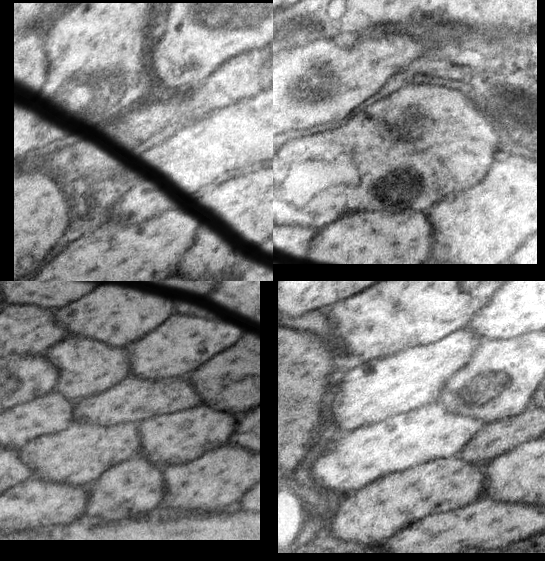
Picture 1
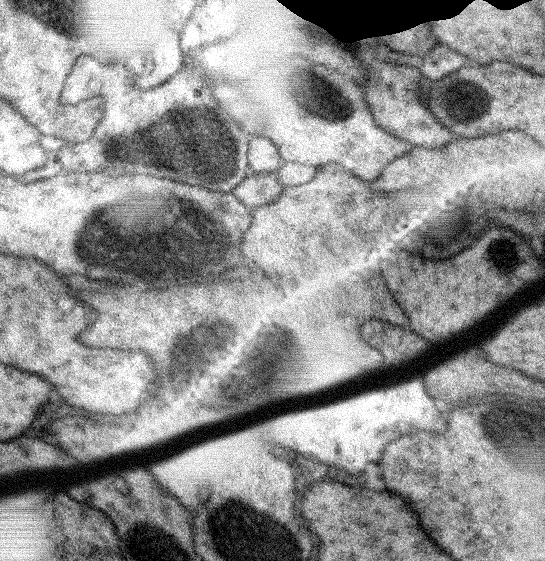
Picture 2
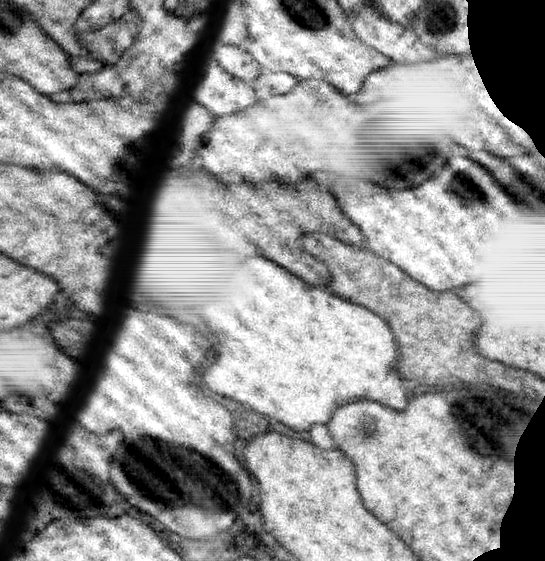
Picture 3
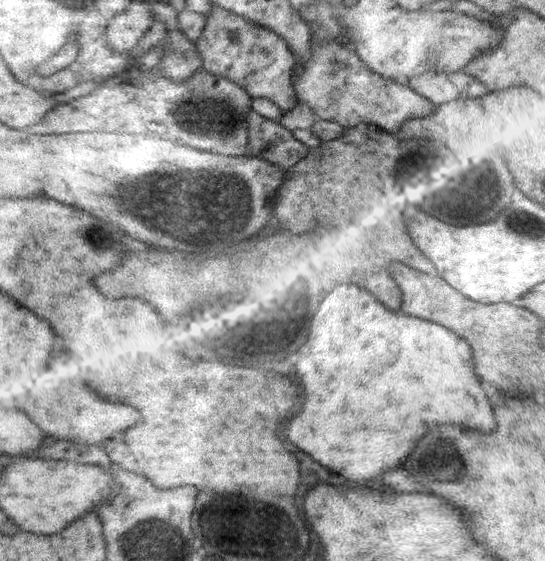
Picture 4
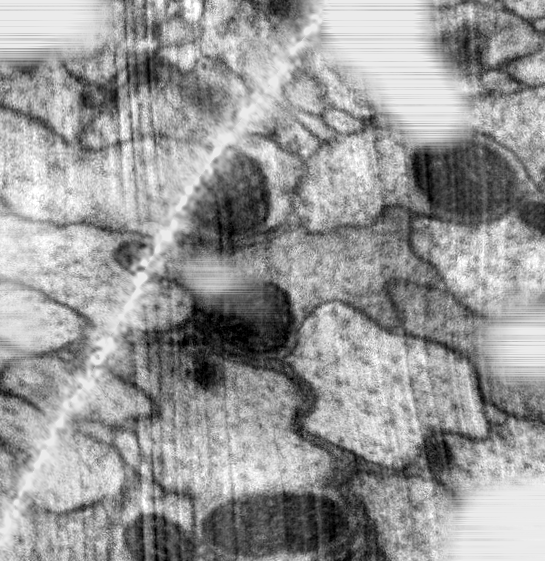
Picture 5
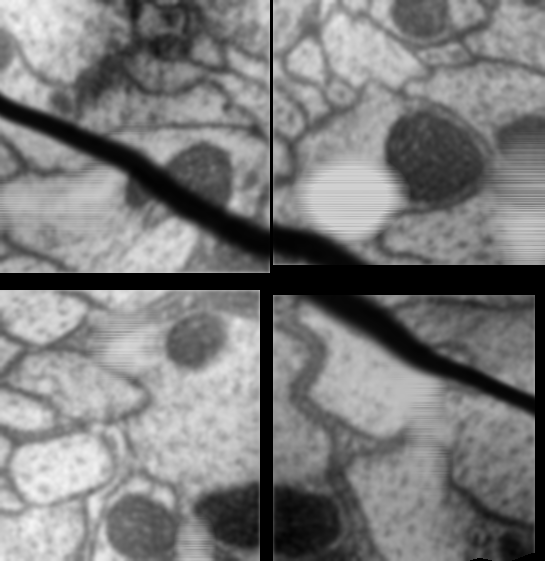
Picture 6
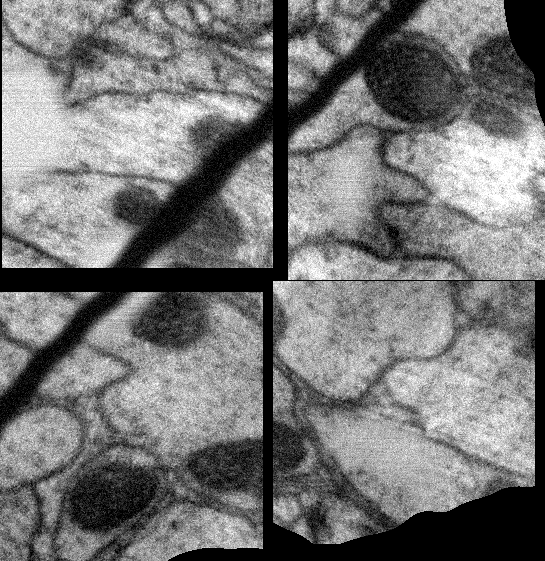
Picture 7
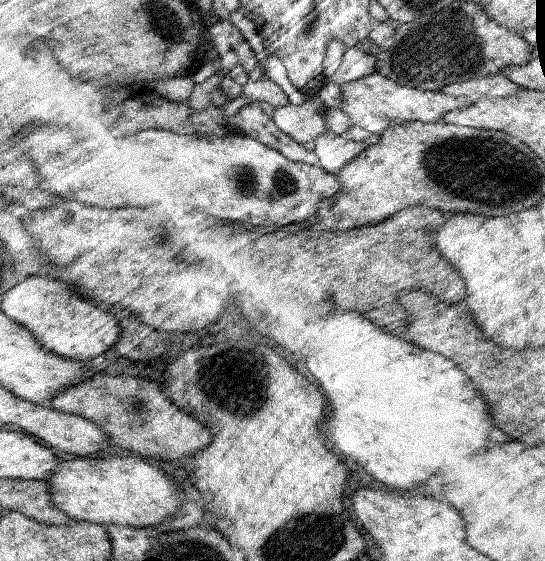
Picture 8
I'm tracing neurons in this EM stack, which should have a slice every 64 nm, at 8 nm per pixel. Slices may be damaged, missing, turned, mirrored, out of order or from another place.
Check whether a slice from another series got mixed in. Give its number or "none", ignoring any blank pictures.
1

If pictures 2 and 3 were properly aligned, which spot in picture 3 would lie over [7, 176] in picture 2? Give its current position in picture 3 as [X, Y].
[33, 93]

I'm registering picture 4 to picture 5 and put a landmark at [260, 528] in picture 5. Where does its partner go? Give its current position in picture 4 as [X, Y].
[244, 532]

